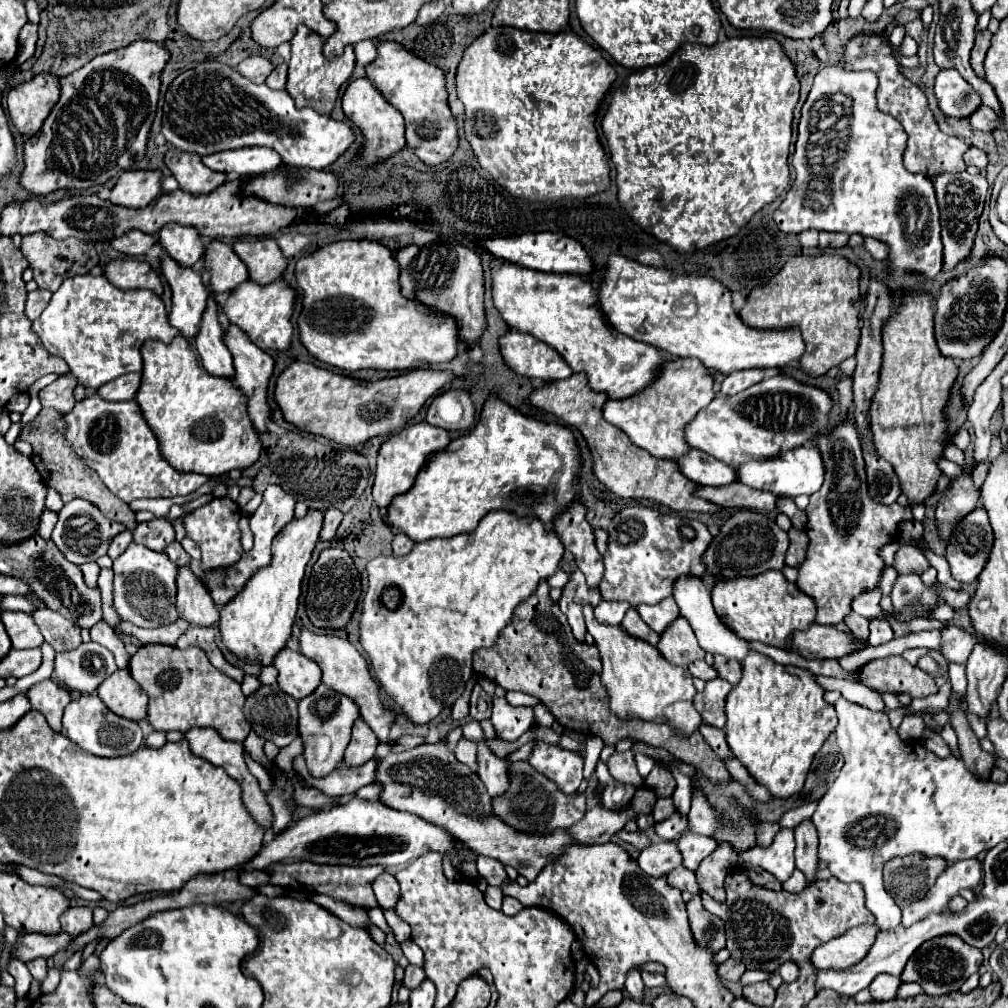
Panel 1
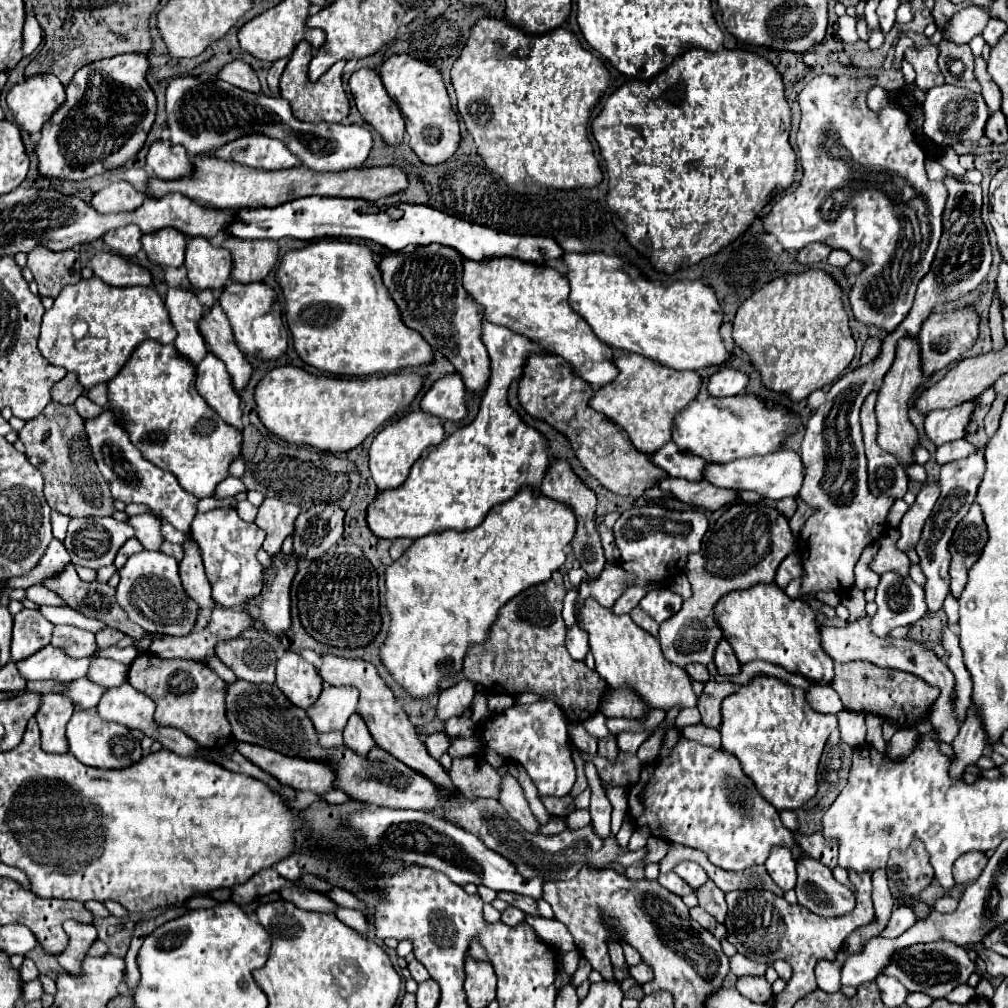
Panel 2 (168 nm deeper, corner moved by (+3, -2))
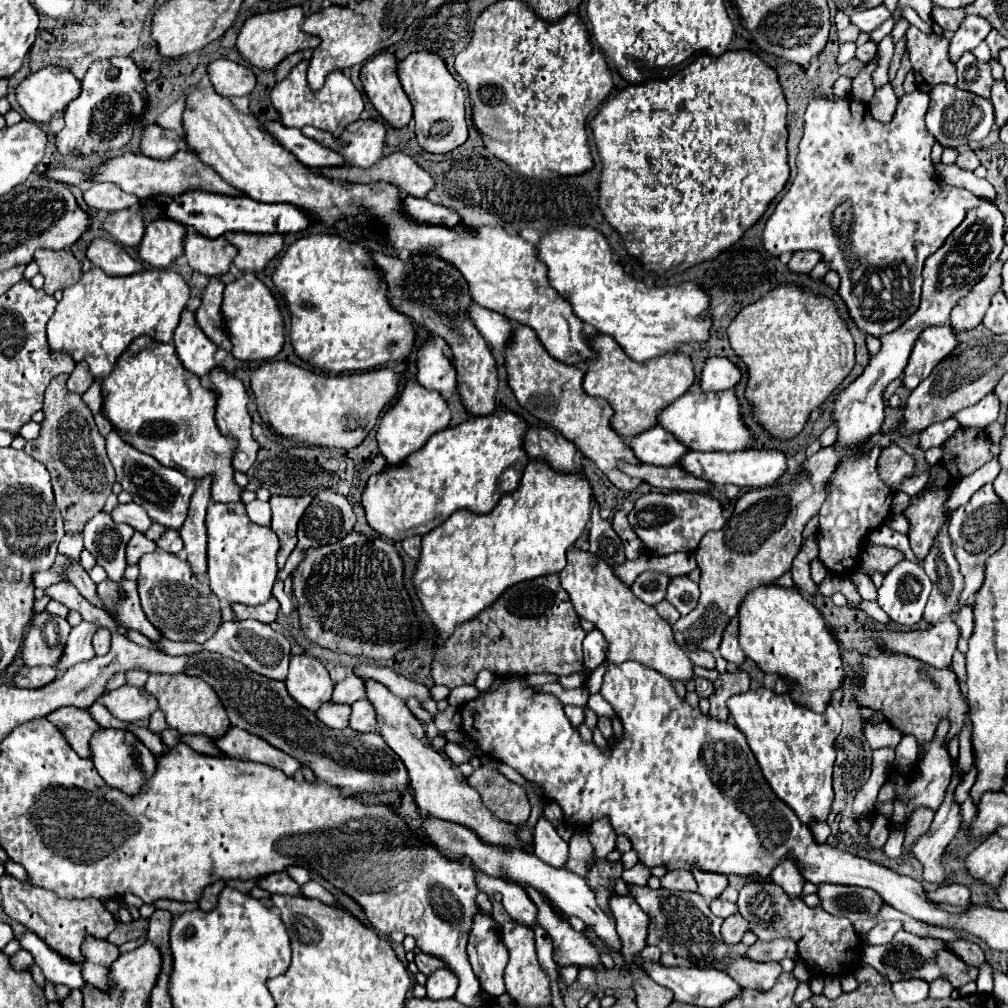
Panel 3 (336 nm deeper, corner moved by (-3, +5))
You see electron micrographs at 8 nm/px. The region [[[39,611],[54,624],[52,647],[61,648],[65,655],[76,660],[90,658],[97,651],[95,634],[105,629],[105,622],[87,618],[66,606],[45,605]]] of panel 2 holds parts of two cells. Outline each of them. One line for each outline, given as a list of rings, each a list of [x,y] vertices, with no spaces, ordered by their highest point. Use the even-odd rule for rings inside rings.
[[[45,605],[40,606],[39,611],[47,621],[56,625],[73,625],[94,634],[97,634],[98,631],[102,631],[102,629],[105,629],[106,627],[105,622],[87,618],[66,606]]]
[[[54,624],[50,645],[76,660],[90,658],[98,649],[94,633],[68,624]]]

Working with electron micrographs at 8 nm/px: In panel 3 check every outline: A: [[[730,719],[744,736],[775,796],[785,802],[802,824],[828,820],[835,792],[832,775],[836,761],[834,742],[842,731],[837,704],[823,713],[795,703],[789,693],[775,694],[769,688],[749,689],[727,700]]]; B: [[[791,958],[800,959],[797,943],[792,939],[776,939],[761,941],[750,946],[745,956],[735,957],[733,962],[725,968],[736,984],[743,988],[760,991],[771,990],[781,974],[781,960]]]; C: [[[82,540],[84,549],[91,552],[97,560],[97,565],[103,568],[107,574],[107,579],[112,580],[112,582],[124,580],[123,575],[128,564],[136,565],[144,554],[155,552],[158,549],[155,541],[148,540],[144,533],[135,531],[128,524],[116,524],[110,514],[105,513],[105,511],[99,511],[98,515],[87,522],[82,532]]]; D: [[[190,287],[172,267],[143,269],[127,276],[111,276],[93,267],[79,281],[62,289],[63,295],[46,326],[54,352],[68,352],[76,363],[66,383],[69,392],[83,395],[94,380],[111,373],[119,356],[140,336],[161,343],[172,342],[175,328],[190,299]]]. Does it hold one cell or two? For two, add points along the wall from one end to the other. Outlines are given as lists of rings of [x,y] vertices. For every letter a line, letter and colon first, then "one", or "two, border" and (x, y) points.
A: one
B: two, border (745, 957), (756, 961), (773, 960), (780, 962)
C: two, border (136, 531), (126, 543), (125, 559), (128, 563)
D: two, border (76, 363), (83, 360), (95, 379)

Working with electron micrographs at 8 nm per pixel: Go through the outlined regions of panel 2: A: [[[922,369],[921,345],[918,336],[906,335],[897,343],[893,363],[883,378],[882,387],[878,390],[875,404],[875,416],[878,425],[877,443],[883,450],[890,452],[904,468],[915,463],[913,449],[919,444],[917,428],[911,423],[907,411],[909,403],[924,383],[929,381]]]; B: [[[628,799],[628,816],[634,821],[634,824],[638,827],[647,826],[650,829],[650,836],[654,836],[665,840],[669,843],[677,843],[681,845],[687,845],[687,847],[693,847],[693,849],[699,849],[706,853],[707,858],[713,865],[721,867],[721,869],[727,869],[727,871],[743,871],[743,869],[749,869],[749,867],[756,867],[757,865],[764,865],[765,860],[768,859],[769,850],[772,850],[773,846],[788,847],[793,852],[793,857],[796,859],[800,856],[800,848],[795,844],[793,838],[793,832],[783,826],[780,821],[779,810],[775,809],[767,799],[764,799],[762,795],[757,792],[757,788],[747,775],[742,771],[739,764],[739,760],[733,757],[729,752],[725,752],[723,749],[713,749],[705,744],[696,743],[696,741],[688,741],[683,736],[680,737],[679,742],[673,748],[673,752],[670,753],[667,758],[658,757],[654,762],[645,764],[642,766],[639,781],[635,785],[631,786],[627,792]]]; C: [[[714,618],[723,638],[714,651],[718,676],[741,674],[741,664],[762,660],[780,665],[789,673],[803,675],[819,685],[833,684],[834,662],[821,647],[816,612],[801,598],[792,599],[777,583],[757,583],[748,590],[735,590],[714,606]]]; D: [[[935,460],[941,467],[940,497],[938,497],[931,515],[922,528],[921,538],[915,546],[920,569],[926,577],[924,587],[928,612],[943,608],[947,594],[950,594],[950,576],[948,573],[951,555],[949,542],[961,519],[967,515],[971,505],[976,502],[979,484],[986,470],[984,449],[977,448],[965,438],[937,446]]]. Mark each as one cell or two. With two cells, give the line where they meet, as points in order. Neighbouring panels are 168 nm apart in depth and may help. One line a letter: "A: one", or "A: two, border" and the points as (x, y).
A: one
B: one
C: two, border (723, 637), (732, 648), (740, 664)
D: two, border (978, 448), (967, 456), (956, 458), (941, 466)

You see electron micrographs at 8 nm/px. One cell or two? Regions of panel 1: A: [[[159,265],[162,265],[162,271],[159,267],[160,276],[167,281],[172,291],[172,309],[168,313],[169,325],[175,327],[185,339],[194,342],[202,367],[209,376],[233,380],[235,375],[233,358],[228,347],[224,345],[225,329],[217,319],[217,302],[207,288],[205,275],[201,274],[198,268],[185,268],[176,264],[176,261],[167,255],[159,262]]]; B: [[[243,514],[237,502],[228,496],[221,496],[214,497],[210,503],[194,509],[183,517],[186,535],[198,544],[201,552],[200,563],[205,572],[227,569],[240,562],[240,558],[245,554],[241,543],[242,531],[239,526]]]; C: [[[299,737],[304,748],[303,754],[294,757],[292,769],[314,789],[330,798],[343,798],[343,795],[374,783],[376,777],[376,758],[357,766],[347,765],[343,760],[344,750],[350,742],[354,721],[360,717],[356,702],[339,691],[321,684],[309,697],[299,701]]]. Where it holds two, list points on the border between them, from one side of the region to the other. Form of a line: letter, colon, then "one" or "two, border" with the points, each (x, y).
A: two, border (212, 297), (206, 302), (199, 330), (192, 341)
B: one
C: two, border (303, 754), (307, 768), (314, 776), (325, 775), (343, 760)

